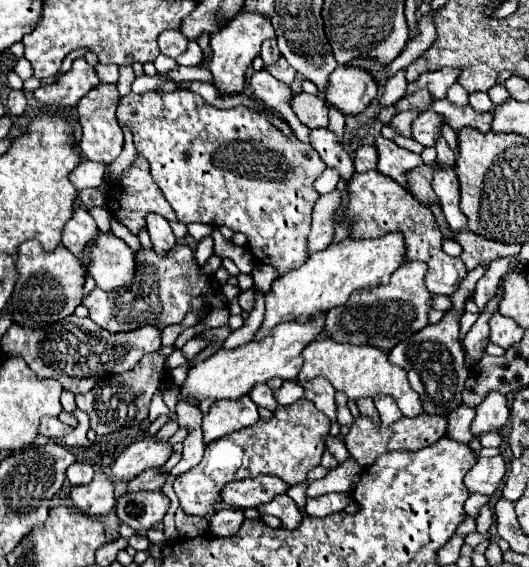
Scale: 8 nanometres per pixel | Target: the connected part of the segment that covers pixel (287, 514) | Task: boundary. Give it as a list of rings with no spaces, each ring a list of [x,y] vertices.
[[[280,494],[272,502],[258,506],[256,510],[260,516],[262,514],[274,514],[276,518],[282,520],[282,526],[286,526],[286,528],[296,528],[302,520],[302,512],[298,510],[296,502],[288,494]]]

